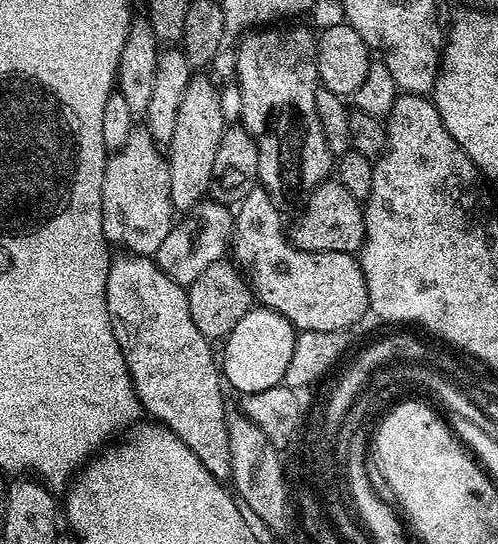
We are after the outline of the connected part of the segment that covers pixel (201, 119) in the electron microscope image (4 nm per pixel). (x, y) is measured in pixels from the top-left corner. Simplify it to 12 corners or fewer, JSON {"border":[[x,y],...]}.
{"border":[[196,74],[166,152],[176,212],[208,198],[229,124],[220,88]]}

